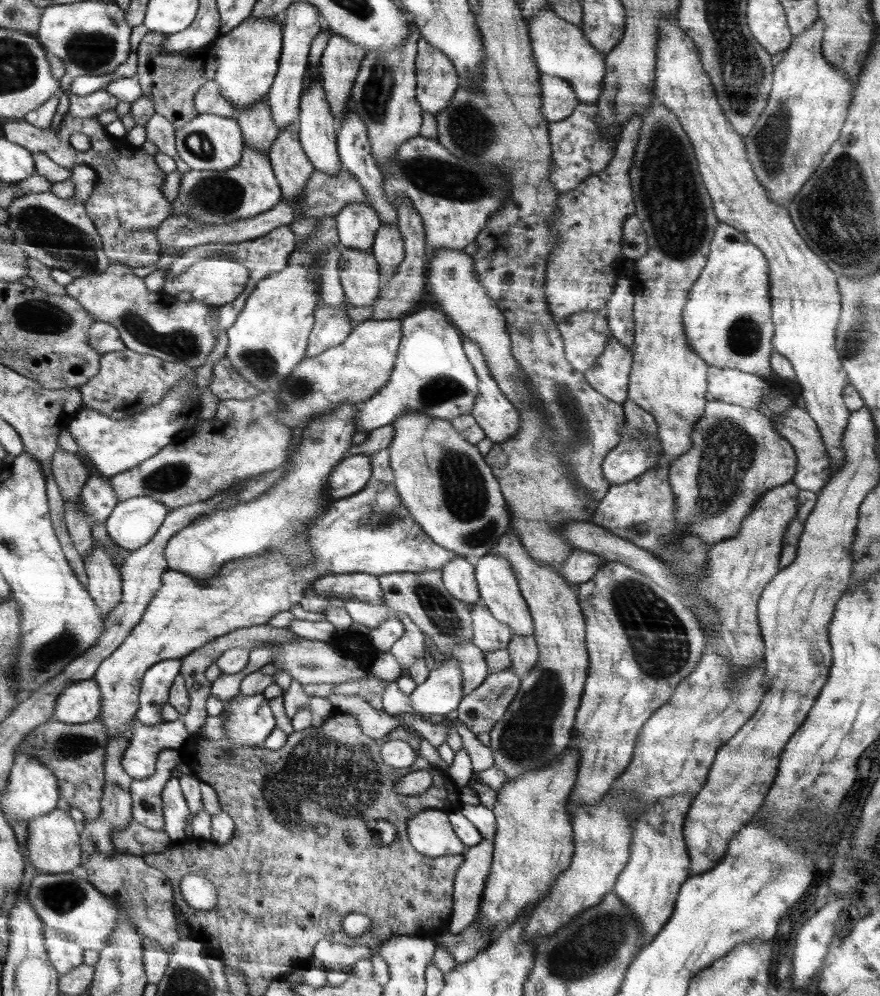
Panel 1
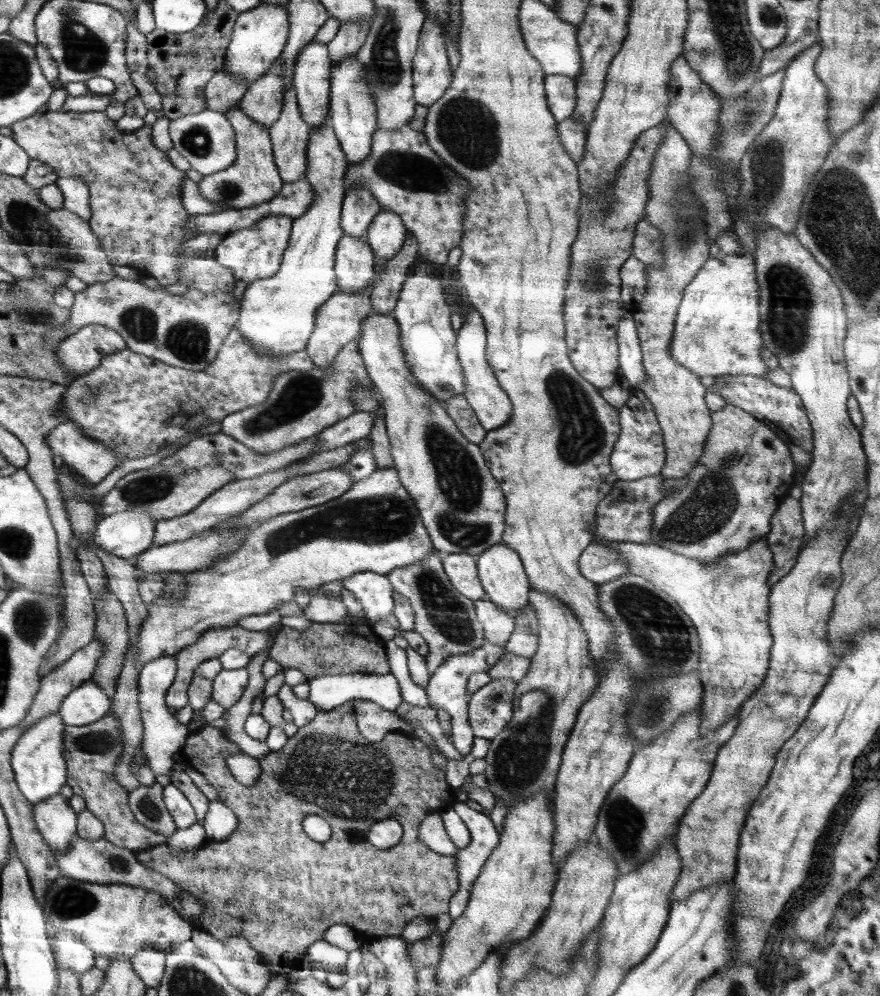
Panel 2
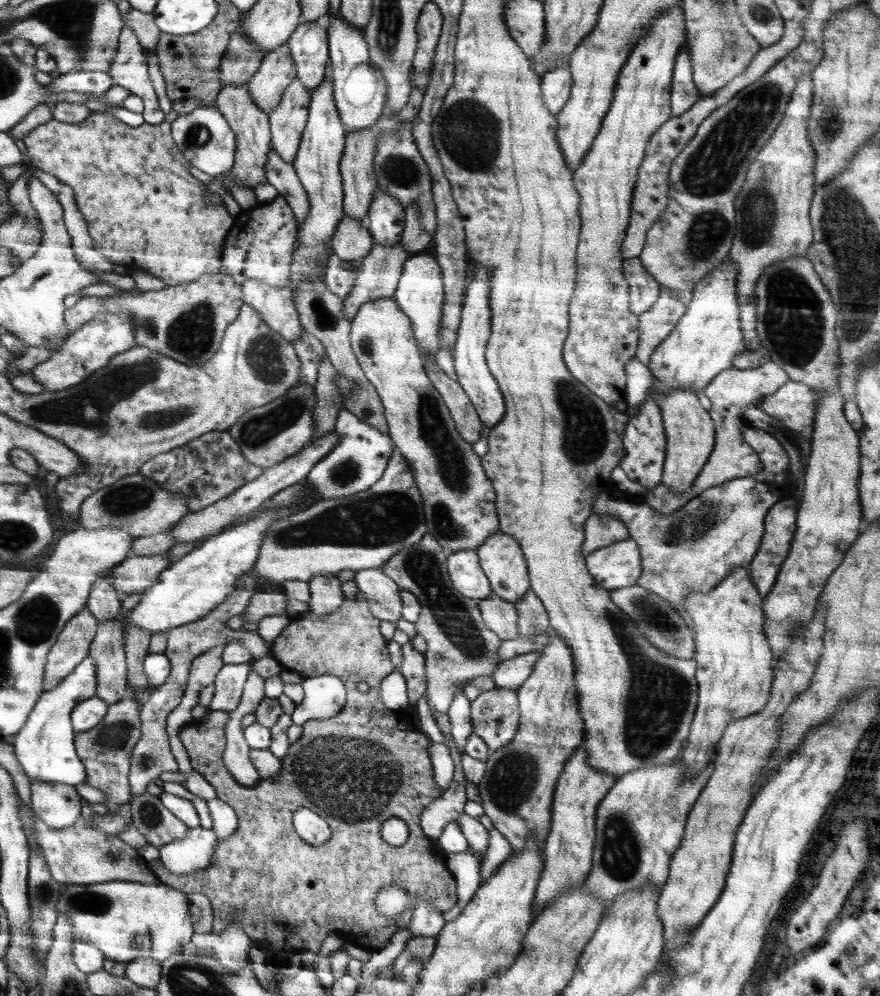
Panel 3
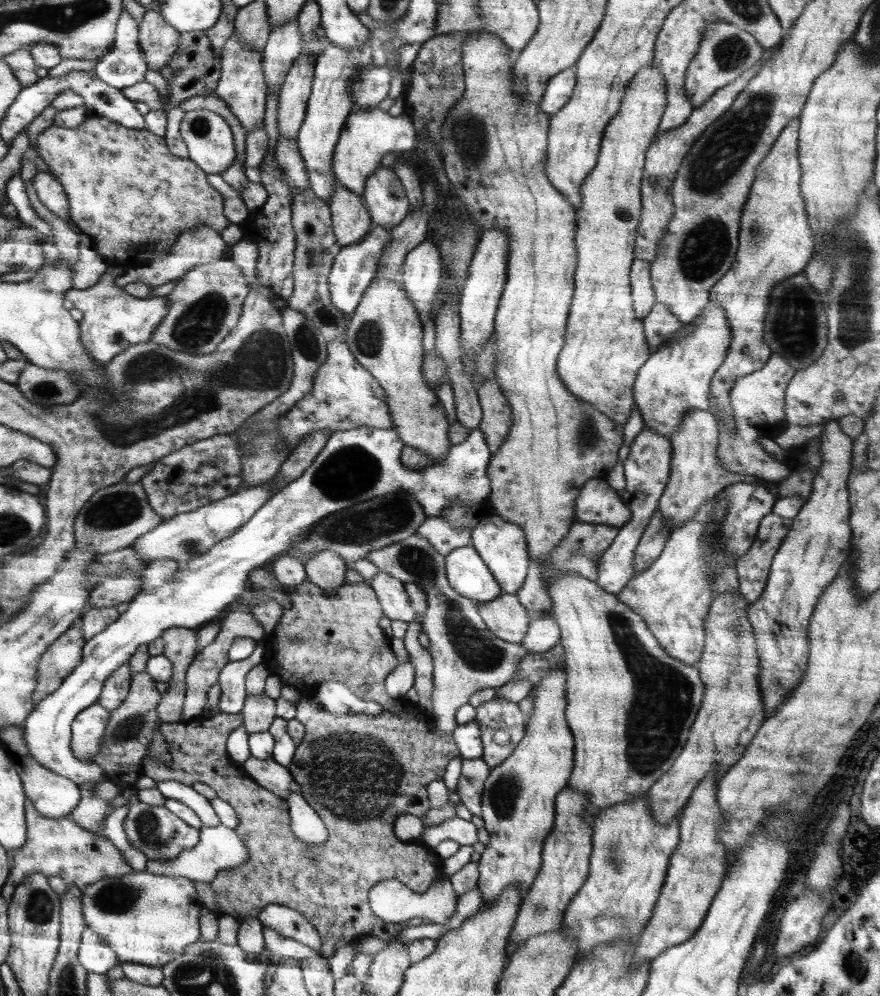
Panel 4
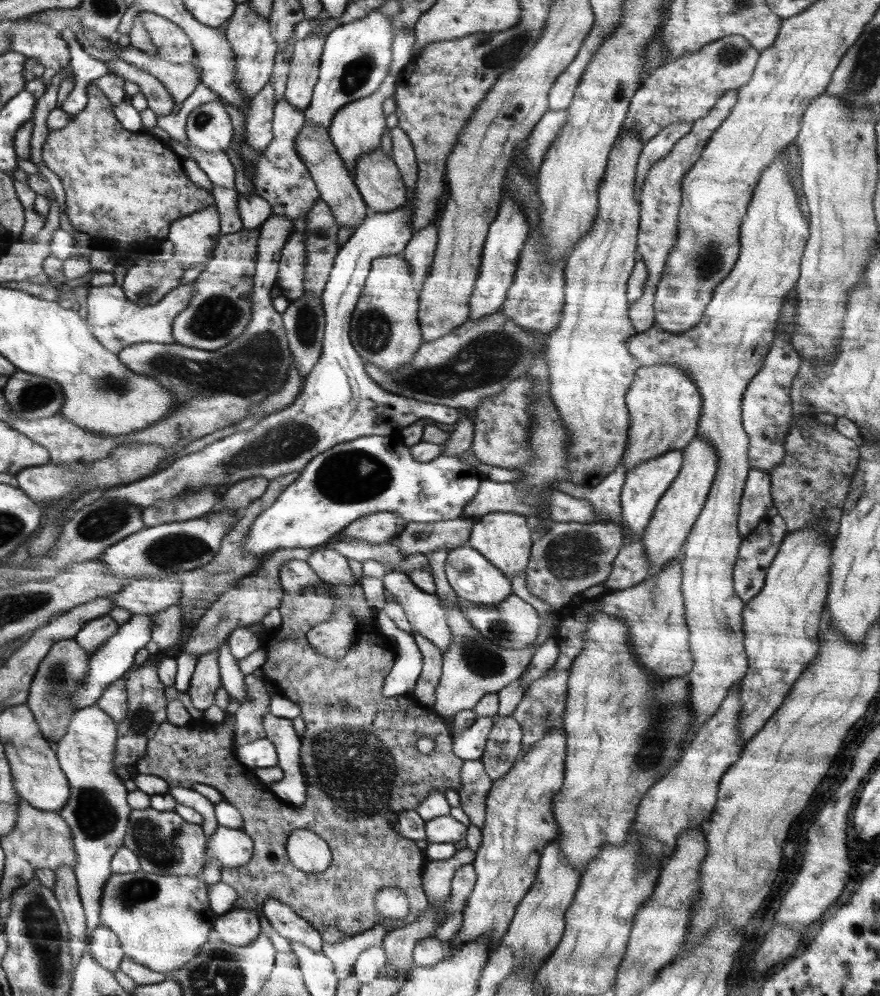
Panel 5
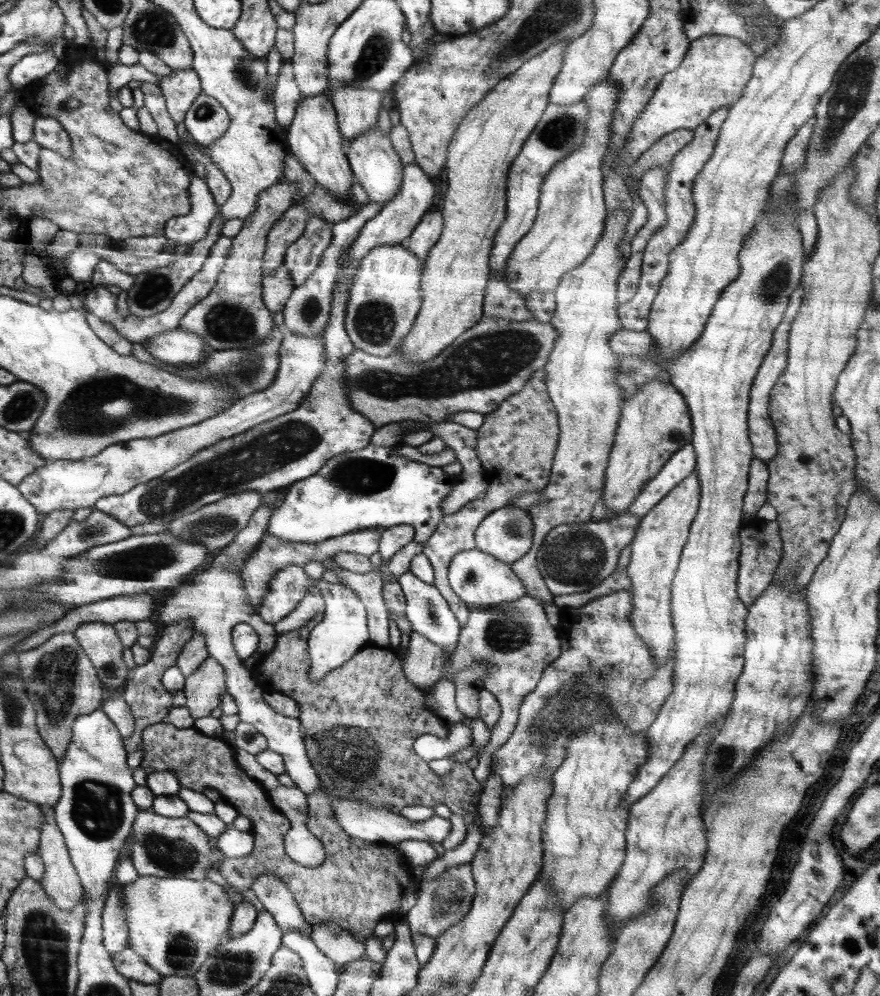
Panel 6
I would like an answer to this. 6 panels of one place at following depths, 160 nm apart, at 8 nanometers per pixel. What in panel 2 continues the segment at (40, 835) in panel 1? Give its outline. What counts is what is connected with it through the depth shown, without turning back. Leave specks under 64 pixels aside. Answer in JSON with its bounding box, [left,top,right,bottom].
[34,793,76,855]

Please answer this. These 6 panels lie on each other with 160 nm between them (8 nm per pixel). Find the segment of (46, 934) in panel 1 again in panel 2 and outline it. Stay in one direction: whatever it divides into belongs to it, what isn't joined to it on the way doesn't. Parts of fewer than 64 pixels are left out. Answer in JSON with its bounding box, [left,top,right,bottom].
[51,930,95,975]

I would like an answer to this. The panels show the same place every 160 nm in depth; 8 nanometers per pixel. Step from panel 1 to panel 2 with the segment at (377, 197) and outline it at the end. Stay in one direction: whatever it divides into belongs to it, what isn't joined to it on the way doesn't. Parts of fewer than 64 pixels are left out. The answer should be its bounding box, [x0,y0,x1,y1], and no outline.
[329,57,377,165]

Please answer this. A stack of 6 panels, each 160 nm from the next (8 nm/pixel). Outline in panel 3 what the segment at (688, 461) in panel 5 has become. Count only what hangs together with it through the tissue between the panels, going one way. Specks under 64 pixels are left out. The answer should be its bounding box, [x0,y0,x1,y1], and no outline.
[656,390,715,492]

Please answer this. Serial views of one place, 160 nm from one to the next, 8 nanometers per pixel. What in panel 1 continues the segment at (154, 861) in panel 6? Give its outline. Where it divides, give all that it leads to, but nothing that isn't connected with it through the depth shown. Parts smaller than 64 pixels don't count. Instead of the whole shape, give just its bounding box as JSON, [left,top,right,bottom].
[130,749,181,831]

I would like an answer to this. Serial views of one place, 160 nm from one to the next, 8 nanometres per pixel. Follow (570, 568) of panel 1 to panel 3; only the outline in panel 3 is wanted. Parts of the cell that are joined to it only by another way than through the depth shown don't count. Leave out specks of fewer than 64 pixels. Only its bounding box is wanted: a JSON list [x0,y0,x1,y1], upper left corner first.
[585,537,641,590]

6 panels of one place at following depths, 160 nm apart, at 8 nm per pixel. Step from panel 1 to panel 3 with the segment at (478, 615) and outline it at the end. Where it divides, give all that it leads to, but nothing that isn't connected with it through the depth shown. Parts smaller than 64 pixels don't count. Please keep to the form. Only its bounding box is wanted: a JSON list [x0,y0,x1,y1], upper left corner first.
[479,596,518,641]

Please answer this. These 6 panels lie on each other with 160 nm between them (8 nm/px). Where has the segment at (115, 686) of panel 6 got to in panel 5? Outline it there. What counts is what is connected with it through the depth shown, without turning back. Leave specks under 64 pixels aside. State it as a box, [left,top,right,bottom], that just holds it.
[76,615,118,655]

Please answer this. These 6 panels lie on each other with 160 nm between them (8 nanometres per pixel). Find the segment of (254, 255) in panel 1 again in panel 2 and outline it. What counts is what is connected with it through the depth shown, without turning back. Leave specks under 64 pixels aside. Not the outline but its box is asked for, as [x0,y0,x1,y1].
[213,214,292,303]

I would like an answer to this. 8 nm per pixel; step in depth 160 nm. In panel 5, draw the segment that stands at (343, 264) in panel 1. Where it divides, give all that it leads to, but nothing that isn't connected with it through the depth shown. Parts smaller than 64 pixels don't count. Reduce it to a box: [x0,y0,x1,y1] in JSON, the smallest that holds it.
[295,123,371,230]

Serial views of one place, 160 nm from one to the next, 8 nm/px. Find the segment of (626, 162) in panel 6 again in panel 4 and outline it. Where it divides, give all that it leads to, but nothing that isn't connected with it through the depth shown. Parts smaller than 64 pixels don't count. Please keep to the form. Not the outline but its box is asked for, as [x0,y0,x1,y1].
[684,20,764,110]

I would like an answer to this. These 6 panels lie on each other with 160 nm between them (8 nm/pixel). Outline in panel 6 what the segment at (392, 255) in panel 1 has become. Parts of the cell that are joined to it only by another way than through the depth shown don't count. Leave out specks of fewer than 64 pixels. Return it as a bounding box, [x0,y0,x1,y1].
[345,125,403,204]

